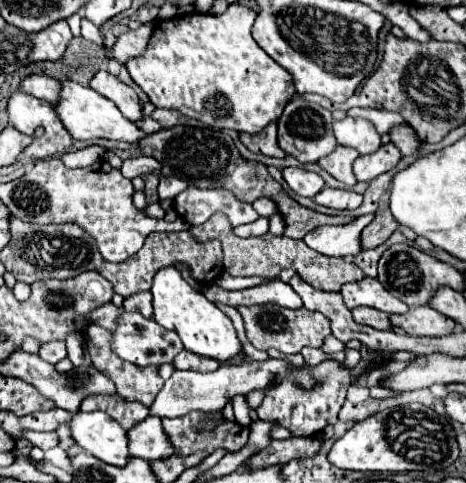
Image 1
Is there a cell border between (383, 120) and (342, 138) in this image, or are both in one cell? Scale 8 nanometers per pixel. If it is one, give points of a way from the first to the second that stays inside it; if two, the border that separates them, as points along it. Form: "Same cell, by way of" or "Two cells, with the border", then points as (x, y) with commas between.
Two cells, with the border (348, 116), (352, 118), (367, 119), (367, 121), (370, 121), (371, 123), (373, 123), (373, 125), (375, 125), (377, 131), (381, 134)

